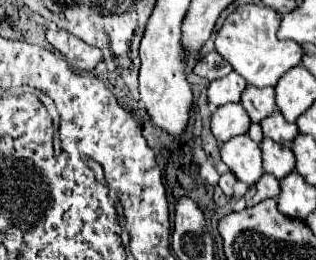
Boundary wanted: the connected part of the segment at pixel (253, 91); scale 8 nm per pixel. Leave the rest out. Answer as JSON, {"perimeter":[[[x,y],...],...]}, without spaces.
{"perimeter":[[[247,86],[243,96],[241,96],[241,104],[247,110],[251,122],[259,124],[261,120],[265,120],[275,108],[275,88],[257,88],[257,86]]]}

